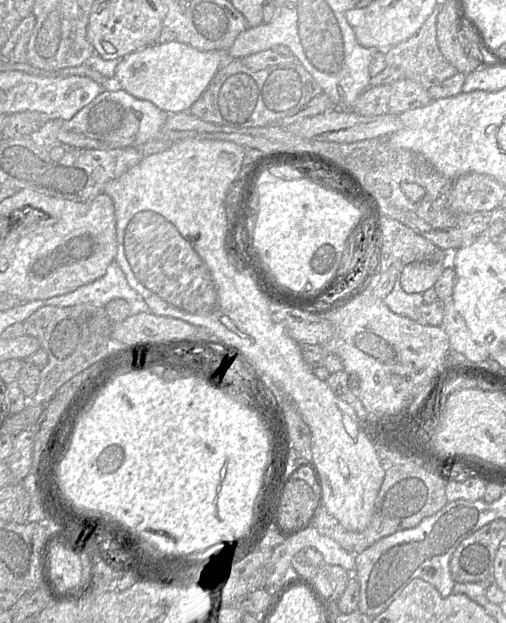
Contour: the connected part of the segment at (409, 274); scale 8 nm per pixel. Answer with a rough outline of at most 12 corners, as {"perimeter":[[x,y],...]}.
{"perimeter":[[412,262],[400,274],[402,289],[423,294],[435,285],[442,263]]}

